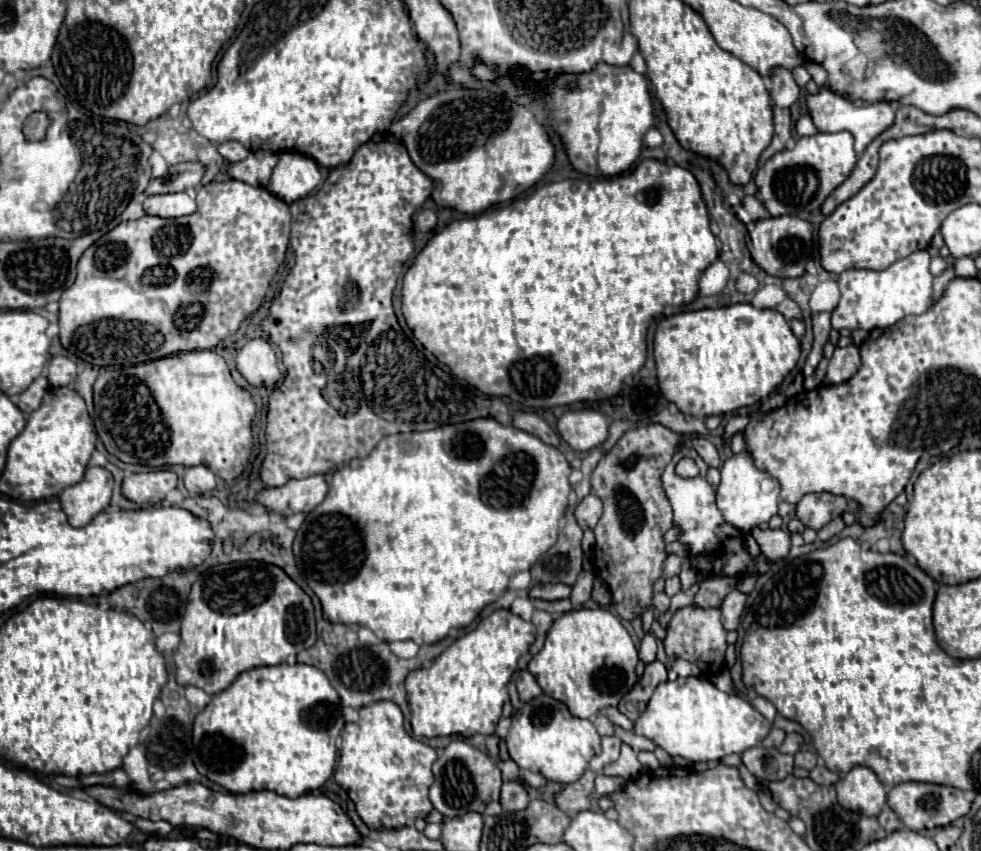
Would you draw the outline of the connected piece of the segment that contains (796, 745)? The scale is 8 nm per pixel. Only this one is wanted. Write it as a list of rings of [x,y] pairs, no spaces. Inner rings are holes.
[[[792,732],[792,734],[786,734],[786,740],[782,742],[782,746],[778,748],[780,752],[786,752],[786,754],[796,754],[800,750],[800,744],[804,742],[802,734],[798,732]]]

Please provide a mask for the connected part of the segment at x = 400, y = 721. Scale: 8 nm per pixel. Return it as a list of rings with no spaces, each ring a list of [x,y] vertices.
[[[374,702],[360,710],[360,720],[354,724],[346,724],[342,732],[342,748],[340,760],[334,772],[336,782],[348,792],[352,802],[356,804],[358,816],[370,828],[402,828],[410,818],[426,818],[434,808],[428,800],[428,788],[434,782],[432,764],[436,760],[436,750],[416,738],[412,738],[404,730],[404,716],[394,702]]]

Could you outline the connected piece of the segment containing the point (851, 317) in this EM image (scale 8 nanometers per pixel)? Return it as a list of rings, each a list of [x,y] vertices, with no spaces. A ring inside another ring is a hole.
[[[926,250],[914,252],[898,262],[894,262],[886,270],[846,270],[838,276],[838,286],[840,286],[840,304],[832,312],[832,328],[836,330],[874,330],[874,328],[888,328],[902,320],[908,314],[922,314],[930,308],[932,304],[932,274],[928,270],[930,264],[930,254]]]

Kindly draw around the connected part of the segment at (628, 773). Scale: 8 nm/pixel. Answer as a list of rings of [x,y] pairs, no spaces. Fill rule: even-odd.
[[[622,748],[620,758],[614,764],[608,764],[604,768],[604,774],[610,776],[622,776],[624,780],[634,780],[638,776],[638,772],[642,770],[642,764],[636,758],[636,752],[632,748]]]

